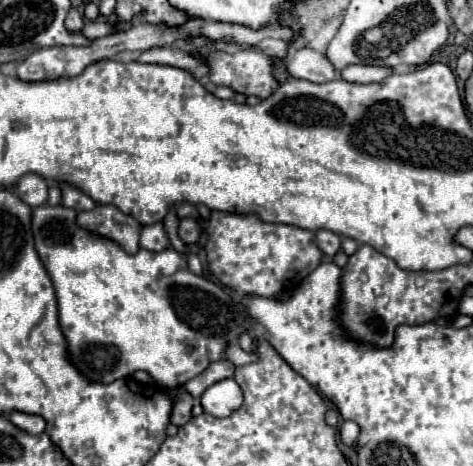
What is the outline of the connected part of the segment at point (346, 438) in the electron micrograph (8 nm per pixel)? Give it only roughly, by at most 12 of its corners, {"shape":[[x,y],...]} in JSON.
{"shape":[[344,422],[340,440],[352,446],[360,434],[356,422]]}

